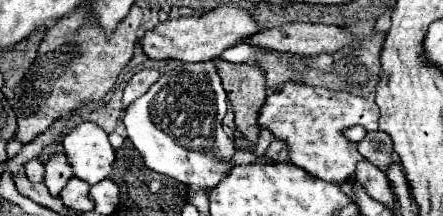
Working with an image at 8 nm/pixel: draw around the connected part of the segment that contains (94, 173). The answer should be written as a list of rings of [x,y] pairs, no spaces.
[[[83,122],[73,128],[63,140],[63,152],[77,178],[89,186],[99,184],[111,174],[115,152],[103,128],[93,122]]]

